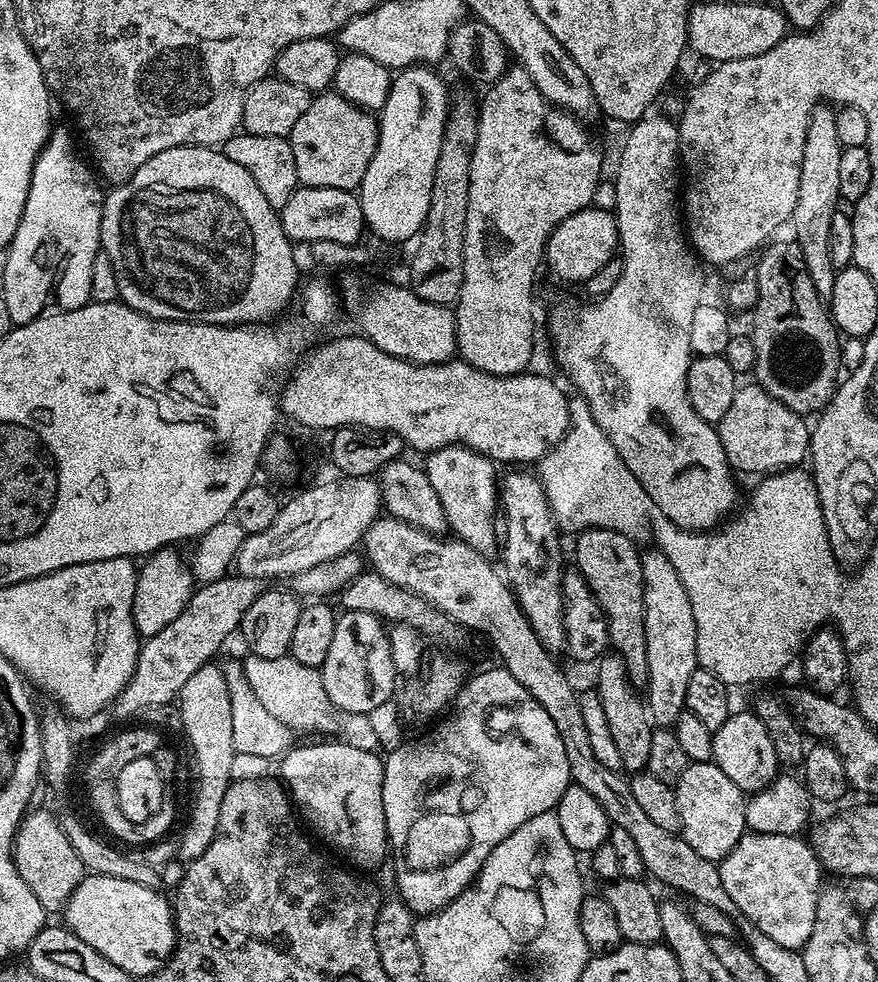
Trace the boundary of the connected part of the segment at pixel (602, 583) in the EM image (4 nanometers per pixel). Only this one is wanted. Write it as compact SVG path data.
M588 528L576 540L576 560L581 574L588 581L605 613L608 624L628 624L628 632L636 636L636 628L644 625L644 579L640 566L641 553L632 540L616 528Z

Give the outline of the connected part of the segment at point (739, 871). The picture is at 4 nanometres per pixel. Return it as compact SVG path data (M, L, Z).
M748 832L719 861L722 886L736 907L763 939L773 939L778 946L800 950L814 930L816 897L822 883L816 877L816 864L810 857L810 848L800 836L758 834Z

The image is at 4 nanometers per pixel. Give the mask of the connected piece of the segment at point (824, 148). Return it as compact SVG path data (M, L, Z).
M825 102L817 104L810 114L810 126L806 128L806 146L802 149L802 174L798 182L798 202L794 202L794 214L790 221L791 235L802 250L806 262L806 274L818 290L818 298L831 301L834 294L834 278L837 268L830 258L830 222L841 207L839 185L840 159L843 146L838 142L837 109Z

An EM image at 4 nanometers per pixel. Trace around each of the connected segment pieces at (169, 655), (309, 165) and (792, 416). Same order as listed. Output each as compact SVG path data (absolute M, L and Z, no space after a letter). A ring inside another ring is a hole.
M228 574L213 583L197 587L184 604L182 613L158 634L143 641L134 674L114 702L117 714L130 716L146 708L171 703L192 674L209 663L226 638L239 629L246 610L265 590L264 580L239 574Z
M325 90L313 95L310 106L306 106L306 114L294 122L294 130L286 138L292 143L294 150L294 166L297 181L303 187L330 186L331 188L359 189L362 178L368 172L370 158L376 156L376 147L380 141L382 128L377 117L371 111L352 104L335 90Z
M749 382L745 388L744 385L737 387L734 402L730 402L730 410L722 414L718 431L722 450L737 473L771 474L805 463L810 452L810 428L804 423L805 417L782 406L782 402L766 394L759 384Z

